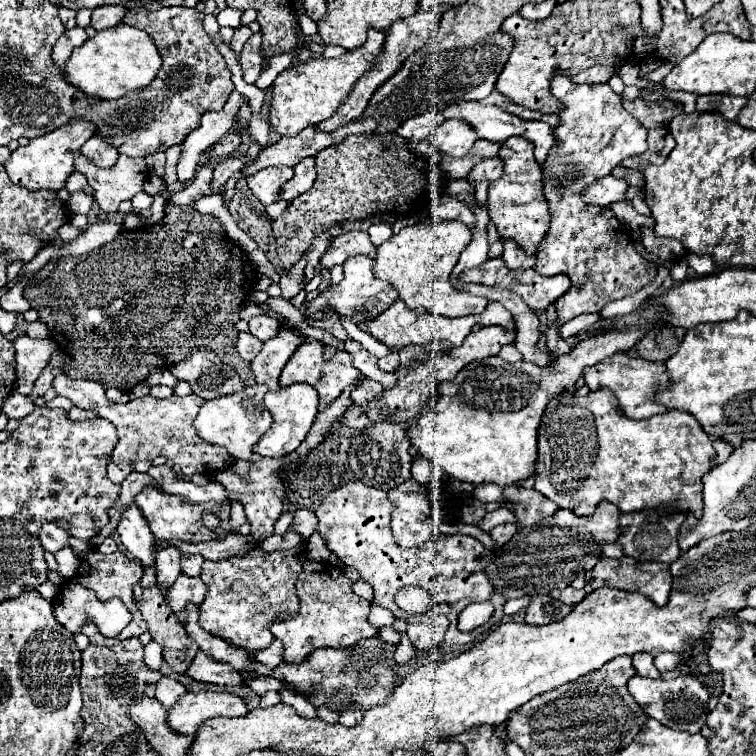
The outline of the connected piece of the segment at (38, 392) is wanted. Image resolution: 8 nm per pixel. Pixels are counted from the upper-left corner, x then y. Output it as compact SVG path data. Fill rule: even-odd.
M45 368L45 370L43 370L43 374L39 376L39 380L35 380L35 390L29 394L29 398L31 398L31 400L35 400L35 398L43 396L43 394L51 388L51 380L53 380L53 374Z

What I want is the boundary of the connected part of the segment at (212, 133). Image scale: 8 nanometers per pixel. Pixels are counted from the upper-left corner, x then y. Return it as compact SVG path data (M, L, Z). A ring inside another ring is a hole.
M233 92L223 110L205 112L201 118L201 126L185 136L185 140L181 142L183 148L181 148L179 164L177 164L179 182L189 182L195 176L195 168L199 164L201 154L213 144L217 144L231 130L243 102L247 102L247 98Z

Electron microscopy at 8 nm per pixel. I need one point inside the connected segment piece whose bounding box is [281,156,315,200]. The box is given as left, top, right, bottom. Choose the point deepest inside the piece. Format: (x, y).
(304, 171)

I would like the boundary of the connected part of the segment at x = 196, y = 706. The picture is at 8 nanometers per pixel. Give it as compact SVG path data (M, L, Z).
M187 692L175 708L167 712L167 722L175 732L195 734L199 726L213 716L245 716L245 700L231 692Z

